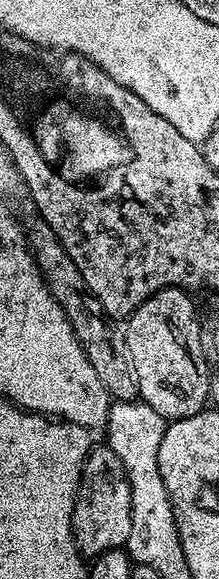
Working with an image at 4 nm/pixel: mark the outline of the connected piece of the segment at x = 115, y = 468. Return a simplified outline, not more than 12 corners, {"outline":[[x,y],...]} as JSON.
{"outline":[[106,444],[84,461],[72,537],[85,559],[127,547],[130,484]]}

